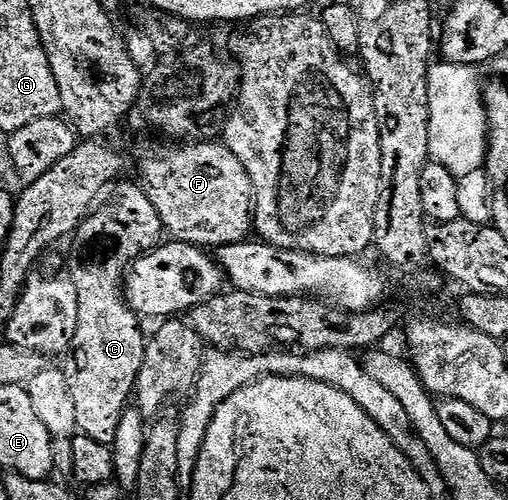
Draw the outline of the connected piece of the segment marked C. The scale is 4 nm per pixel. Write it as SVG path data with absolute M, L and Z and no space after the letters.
M137 183L121 184L117 185L118 197L111 204L103 203L97 210L91 211L74 233L72 237L74 253L71 254L70 265L68 265L68 271L76 282L78 299L76 338L72 338L72 346L64 360L68 390L72 390L72 398L76 401L78 432L88 438L96 438L96 442L109 445L115 443L118 427L122 424L122 411L125 410L126 403L129 400L131 403L135 395L140 366L144 362L146 353L147 337L142 336L142 328L138 325L140 323L138 313L132 311L126 302L124 281L131 264L147 252L153 252L164 240L160 214L156 214L156 206L152 206L145 191Z

